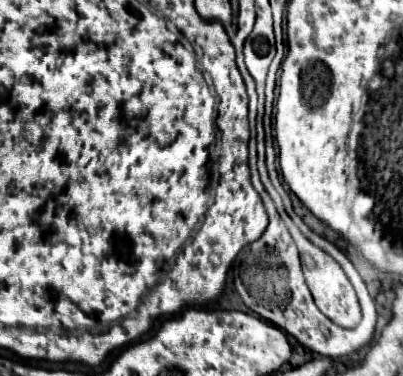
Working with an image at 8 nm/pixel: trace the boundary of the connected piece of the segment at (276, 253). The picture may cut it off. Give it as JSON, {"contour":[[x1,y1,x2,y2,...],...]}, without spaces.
{"contour":[[252,173,252,185,264,201,264,207,270,215,270,225,258,241,254,241,246,249,242,249,238,255,238,277,250,295,248,299,244,299,248,309,258,313,262,319,270,321,272,325,280,327,282,331,290,333,292,337,296,337,298,343,304,345,306,349,316,351,324,357,344,357,344,355,360,349,362,345,370,343,370,339,374,335,374,325,376,325,376,309,374,309,372,297,368,293,362,293,362,305,360,305,362,321,358,323,356,329,344,329,344,327,334,325,330,319,326,319,316,309,316,303,304,283,296,243,294,243,292,235,288,233,284,221,280,219,280,215,274,207,274,201,262,187,258,173]]}

